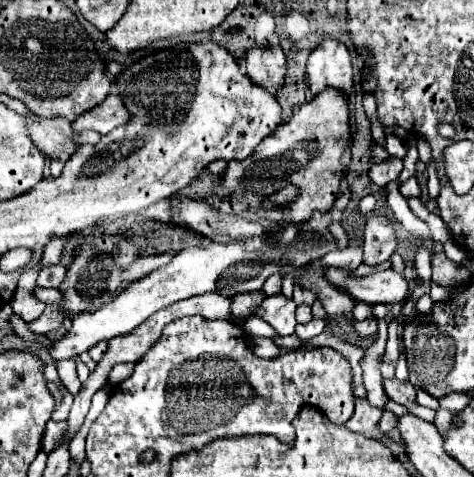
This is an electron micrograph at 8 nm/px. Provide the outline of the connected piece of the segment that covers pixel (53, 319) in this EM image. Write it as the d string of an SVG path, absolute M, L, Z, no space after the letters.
M46 307L44 313L42 313L36 321L28 323L28 329L30 329L32 333L36 333L36 335L42 335L42 333L46 333L46 331L50 331L50 329L62 327L62 317L64 317L62 311L58 311L56 307Z

